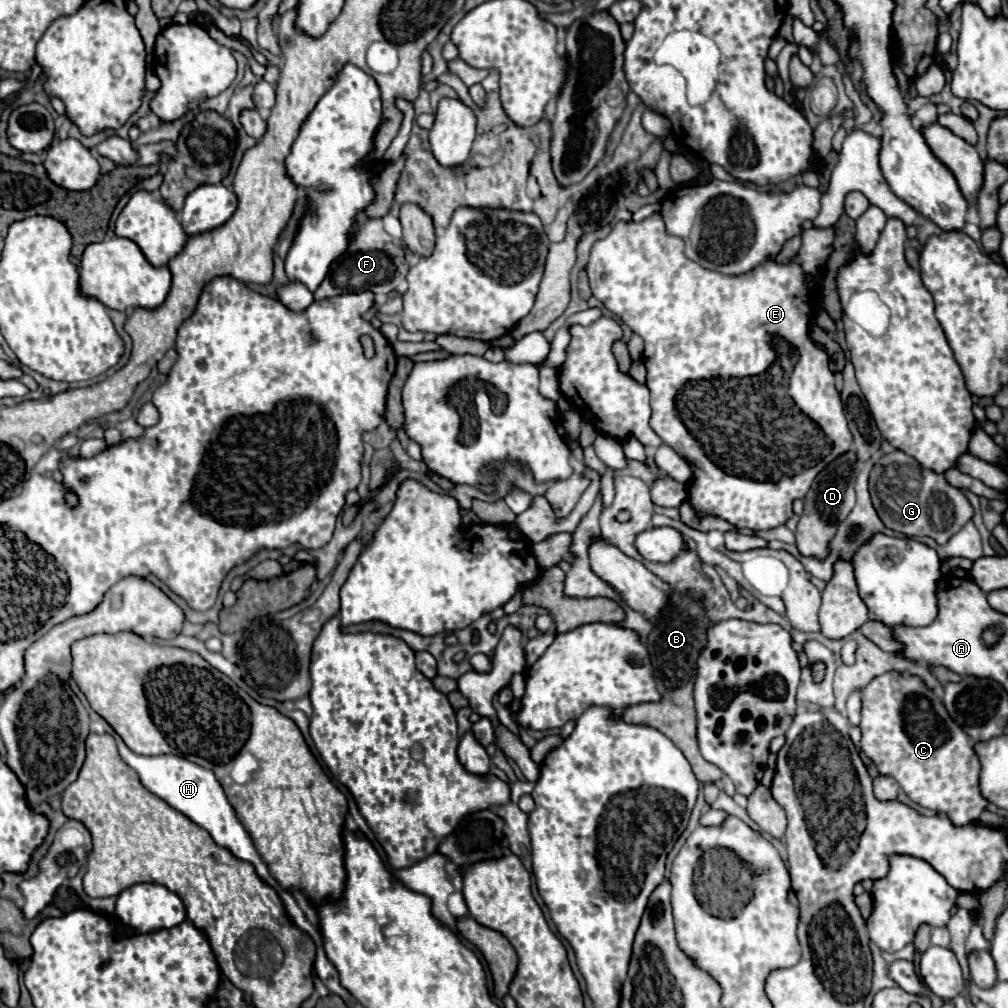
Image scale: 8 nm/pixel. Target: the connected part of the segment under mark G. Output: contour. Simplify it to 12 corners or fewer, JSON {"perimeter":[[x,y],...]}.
{"perimeter":[[903,451],[869,473],[885,527],[945,545],[973,517],[961,489]]}

